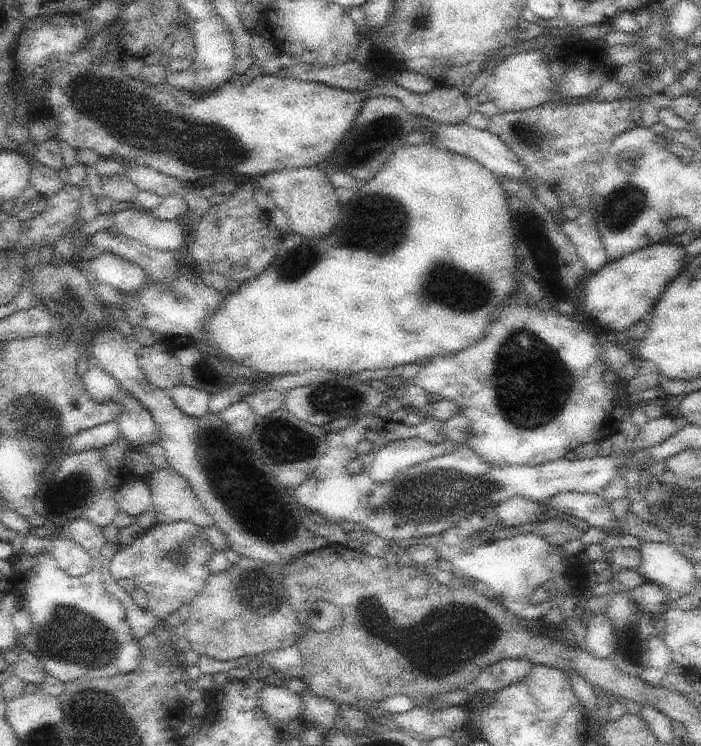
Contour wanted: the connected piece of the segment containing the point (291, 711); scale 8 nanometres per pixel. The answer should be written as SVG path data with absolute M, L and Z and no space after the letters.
M266 685L258 694L261 708L271 718L282 722L296 720L305 714L305 706L301 696L284 686Z

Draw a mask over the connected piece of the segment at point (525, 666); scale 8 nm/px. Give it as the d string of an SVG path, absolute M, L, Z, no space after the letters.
M507 658L488 665L471 686L478 692L498 692L519 680L522 680L532 669L533 664L526 659Z

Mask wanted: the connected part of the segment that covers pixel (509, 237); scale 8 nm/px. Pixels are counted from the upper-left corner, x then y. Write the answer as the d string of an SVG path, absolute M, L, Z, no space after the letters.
M433 143L405 145L391 154L383 167L368 181L360 186L356 196L342 208L342 222L332 230L328 238L311 239L301 234L288 233L274 260L257 277L243 282L236 292L230 292L218 309L205 322L205 332L209 339L203 342L214 346L221 360L228 357L240 365L250 367L263 377L293 375L316 370L330 372L361 373L381 368L410 364L420 360L431 360L432 357L449 355L460 349L475 345L487 334L495 310L510 297L515 297L518 284L515 263L515 231L513 218L509 211L508 201L502 186L493 172L473 158L460 153L442 149Z

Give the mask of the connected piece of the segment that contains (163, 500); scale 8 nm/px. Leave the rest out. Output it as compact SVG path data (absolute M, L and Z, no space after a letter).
M172 467L155 470L148 484L158 523L190 521L203 529L213 525L212 516L196 498L190 483Z

